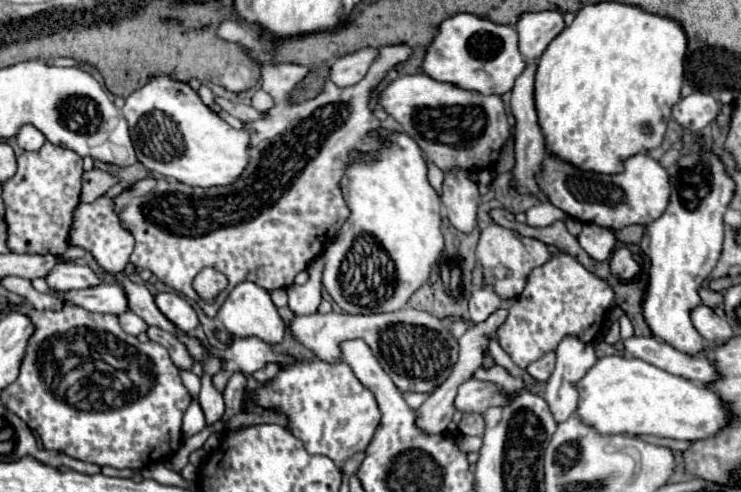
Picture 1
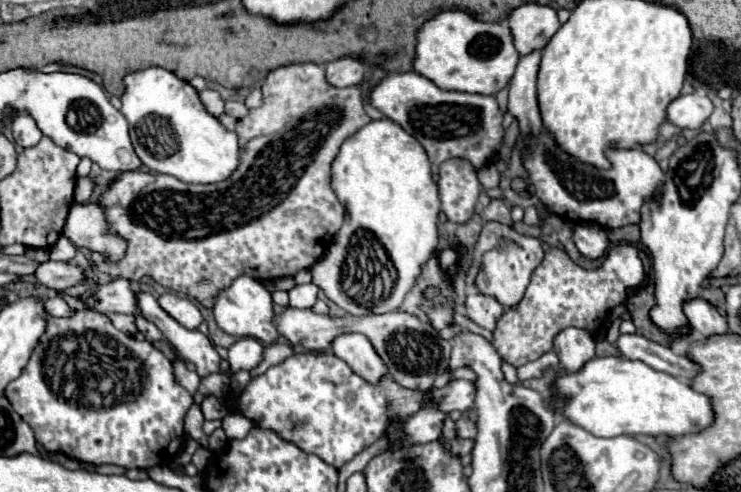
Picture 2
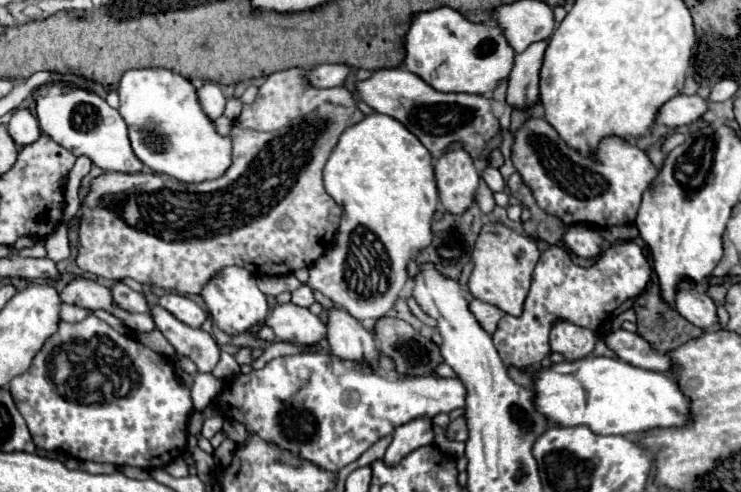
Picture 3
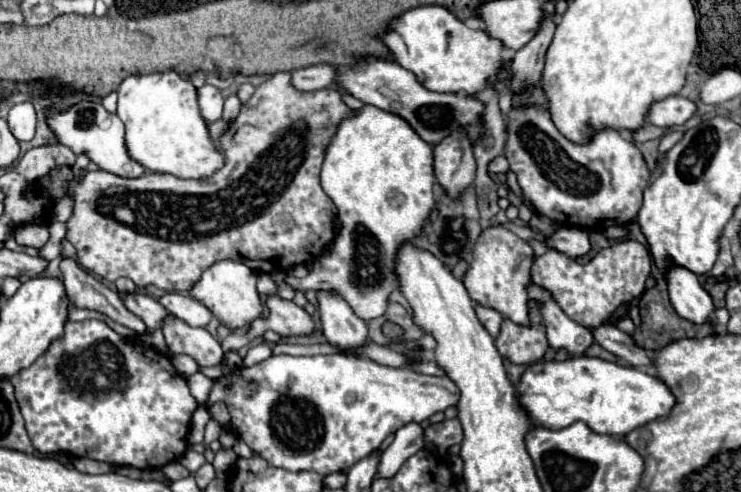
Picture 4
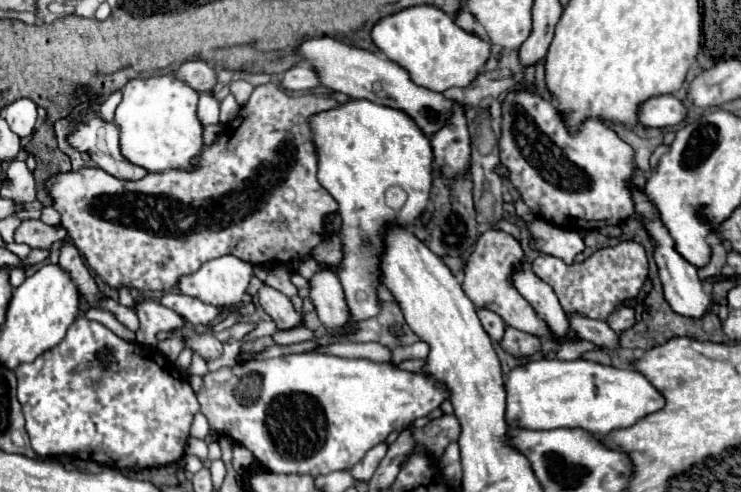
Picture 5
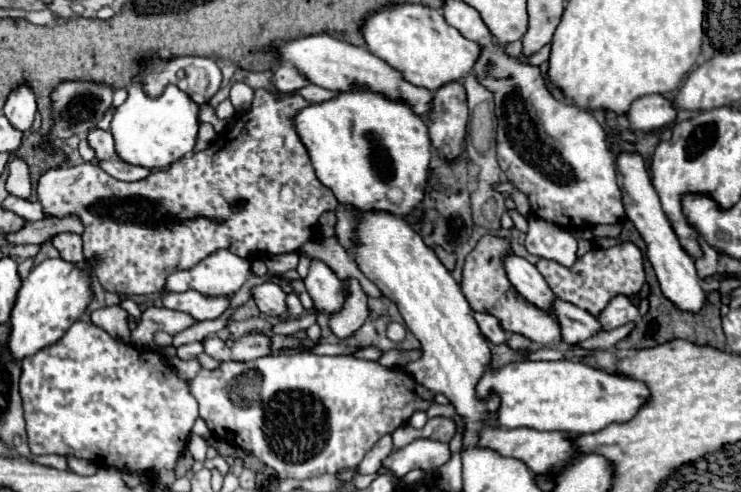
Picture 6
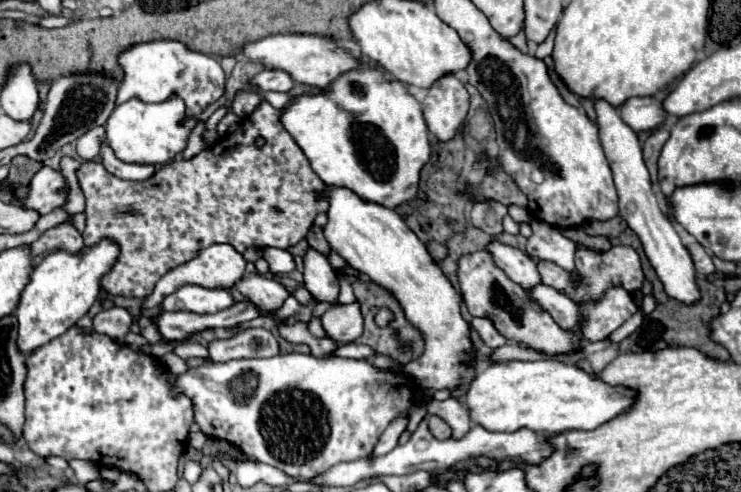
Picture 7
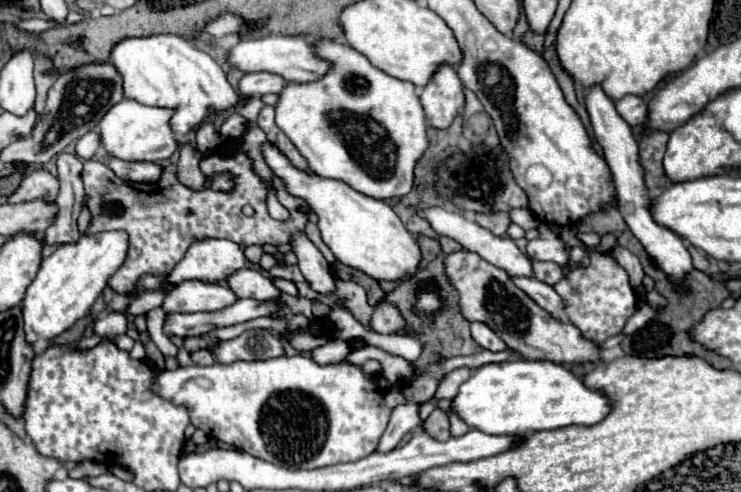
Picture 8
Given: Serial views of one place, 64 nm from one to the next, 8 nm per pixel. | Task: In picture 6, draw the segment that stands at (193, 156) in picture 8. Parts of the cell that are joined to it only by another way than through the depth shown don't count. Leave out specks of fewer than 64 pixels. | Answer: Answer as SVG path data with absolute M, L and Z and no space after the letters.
M200 122L198 136L196 136L196 148L194 148L194 152L200 152L200 150L208 148L208 146L214 142L214 138L216 138L216 132L214 132L212 124L204 124L204 122Z

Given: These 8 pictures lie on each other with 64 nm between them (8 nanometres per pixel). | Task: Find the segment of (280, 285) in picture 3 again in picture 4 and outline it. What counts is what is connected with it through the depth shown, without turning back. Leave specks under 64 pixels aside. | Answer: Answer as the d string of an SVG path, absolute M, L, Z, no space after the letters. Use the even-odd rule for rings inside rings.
M364 104L352 116L346 116L344 120L340 120L336 134L326 146L326 156L324 156L324 164L320 172L322 188L338 208L336 244L332 248L332 254L320 256L314 262L314 270L310 270L306 278L288 276L286 282L294 290L302 290L302 292L304 290L334 290L344 296L344 300L362 320L372 320L382 316L388 306L388 294L398 288L398 280L394 276L396 250L400 248L402 242L412 240L420 234L424 220L428 218L436 202L434 200L436 178L434 178L432 158L434 158L432 146L420 140L420 136L412 132L412 126L404 118L392 112ZM392 190L402 192L406 196L406 202L398 208L388 204L388 194ZM260 274L258 276L258 292L260 294L276 294L276 284L270 280L268 274Z

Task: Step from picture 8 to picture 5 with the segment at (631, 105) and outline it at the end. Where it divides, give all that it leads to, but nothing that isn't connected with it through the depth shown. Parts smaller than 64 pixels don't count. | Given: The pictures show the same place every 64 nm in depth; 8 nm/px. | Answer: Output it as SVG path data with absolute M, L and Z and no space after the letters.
M654 96L642 102L638 108L638 124L650 128L676 126L684 120L684 116L684 104L674 96Z

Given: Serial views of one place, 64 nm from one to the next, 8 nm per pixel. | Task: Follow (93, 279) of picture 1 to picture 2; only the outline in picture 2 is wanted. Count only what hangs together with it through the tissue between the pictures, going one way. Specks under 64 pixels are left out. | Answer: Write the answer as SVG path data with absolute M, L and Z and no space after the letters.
M46 260L46 262L40 262L36 266L34 278L40 284L46 284L46 286L56 288L56 290L62 290L62 288L76 286L82 280L82 268L80 266L70 266L66 262Z

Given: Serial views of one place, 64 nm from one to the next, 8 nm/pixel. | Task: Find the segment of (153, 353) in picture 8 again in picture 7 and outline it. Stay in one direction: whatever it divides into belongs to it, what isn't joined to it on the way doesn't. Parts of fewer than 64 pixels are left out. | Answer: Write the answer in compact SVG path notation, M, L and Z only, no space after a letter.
M140 316L140 320L138 320L138 324L140 324L140 332L144 334L144 338L154 346L154 344L158 344L160 340L162 340L162 336L158 334L158 330L150 324L150 318L148 316Z

